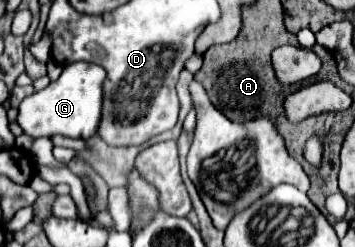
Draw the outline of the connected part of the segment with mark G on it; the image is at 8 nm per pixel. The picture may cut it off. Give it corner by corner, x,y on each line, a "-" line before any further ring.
75,62
67,64
59,76
59,80
51,82
41,92
35,92
27,96
17,114
17,124
23,128
23,132
31,138
51,138
55,134
67,136
67,138
91,138
97,132
99,126
99,114
101,114
101,102
103,102
103,78
105,70
97,64
87,62

